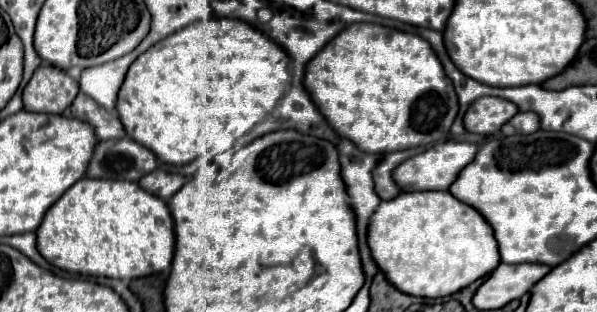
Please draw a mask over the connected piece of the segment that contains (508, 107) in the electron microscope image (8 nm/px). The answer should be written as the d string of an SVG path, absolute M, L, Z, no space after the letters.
M482 96L476 102L470 104L470 108L464 114L464 128L474 134L496 134L502 124L506 124L518 108L514 102L504 100L504 98L494 98L494 96Z

